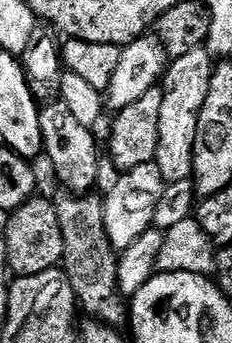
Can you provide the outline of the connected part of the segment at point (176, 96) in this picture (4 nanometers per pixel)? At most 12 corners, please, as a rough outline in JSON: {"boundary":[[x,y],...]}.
{"boundary":[[206,47],[174,57],[161,81],[153,163],[164,185],[192,179],[209,94]]}

